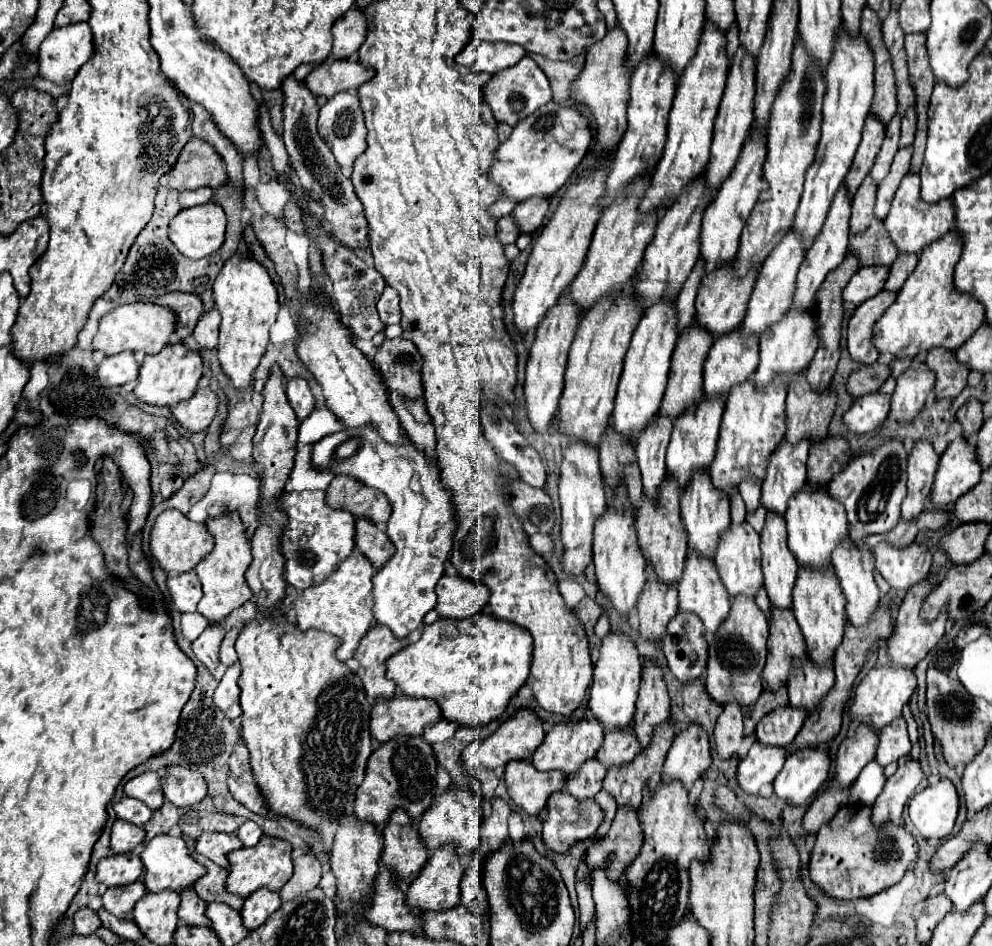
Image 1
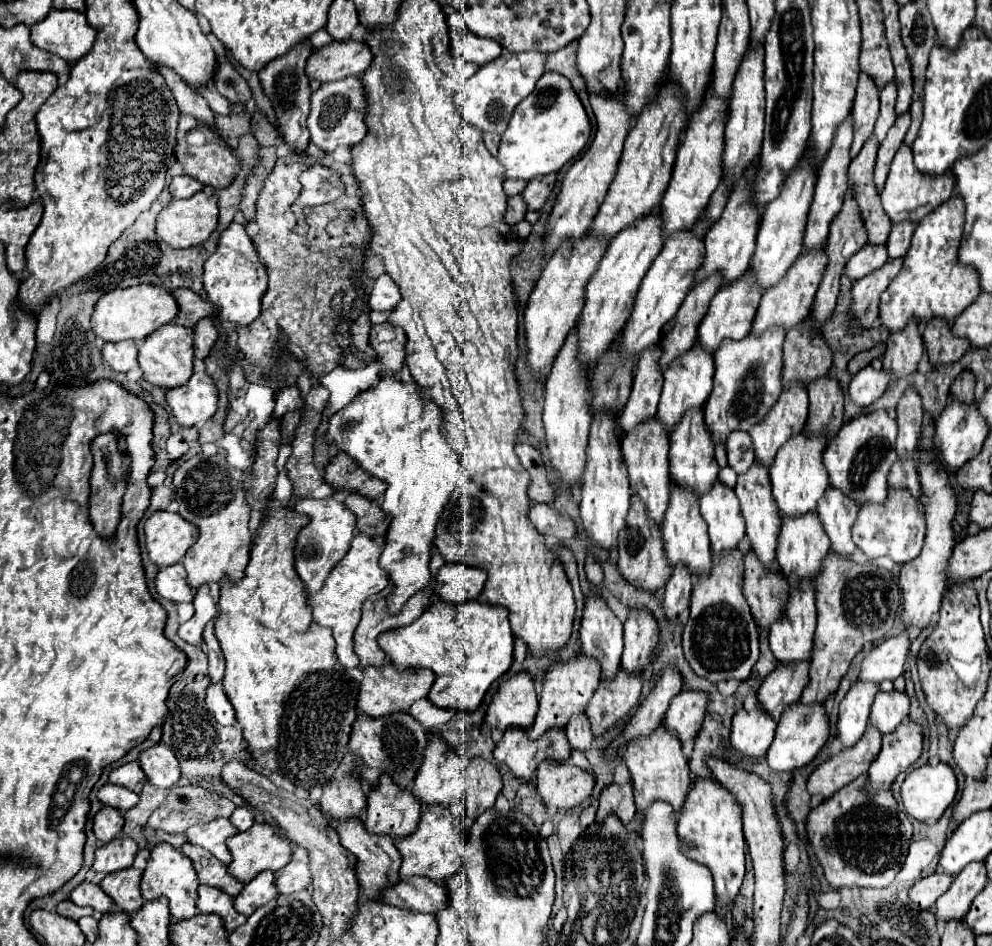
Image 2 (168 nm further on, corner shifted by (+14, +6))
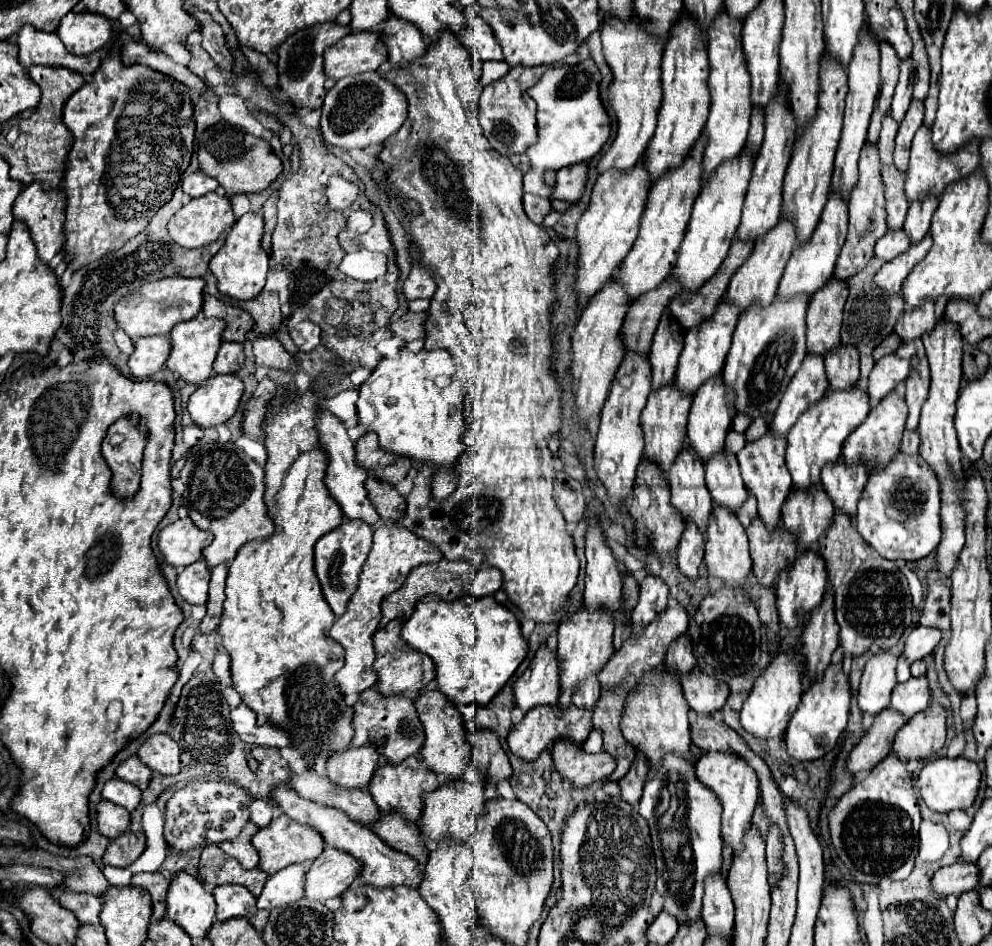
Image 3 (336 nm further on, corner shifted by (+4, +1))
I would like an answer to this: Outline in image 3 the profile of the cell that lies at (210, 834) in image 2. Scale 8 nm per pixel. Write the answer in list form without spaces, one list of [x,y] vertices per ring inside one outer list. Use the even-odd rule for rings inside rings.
[[[248,822],[244,830],[232,840],[232,842],[222,842],[220,850],[224,850],[228,856],[236,858],[244,868],[256,868],[258,866],[258,852],[252,846],[252,836],[258,832],[258,826],[254,822]]]

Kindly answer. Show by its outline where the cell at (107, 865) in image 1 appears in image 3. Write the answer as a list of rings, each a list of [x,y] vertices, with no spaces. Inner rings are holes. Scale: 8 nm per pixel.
[[[124,832],[120,838],[108,844],[102,862],[116,868],[126,868],[134,860],[138,860],[144,850],[146,850],[144,832]]]

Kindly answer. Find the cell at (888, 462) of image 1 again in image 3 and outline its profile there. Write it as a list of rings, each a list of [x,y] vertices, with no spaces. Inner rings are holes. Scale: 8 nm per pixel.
[[[892,390],[892,394],[888,394],[888,398],[882,398],[880,404],[870,410],[868,418],[846,438],[844,448],[842,448],[842,458],[846,462],[864,458],[868,472],[872,472],[874,468],[884,468],[900,452],[906,416],[908,416],[908,408],[906,408],[904,398],[896,390]]]

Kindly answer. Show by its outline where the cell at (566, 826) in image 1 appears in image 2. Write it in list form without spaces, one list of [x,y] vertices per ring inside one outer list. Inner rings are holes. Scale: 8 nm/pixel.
[[[546,761],[536,771],[536,787],[550,811],[570,811],[592,795],[594,777],[570,763]]]

